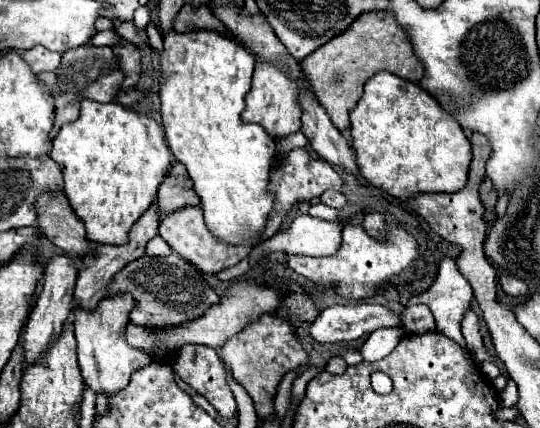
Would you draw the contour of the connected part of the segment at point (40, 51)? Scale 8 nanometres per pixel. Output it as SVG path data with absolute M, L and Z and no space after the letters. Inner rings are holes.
M36 46L36 48L24 50L22 58L32 66L34 72L50 72L50 70L56 70L60 66L62 54L60 52L50 52L42 46Z

